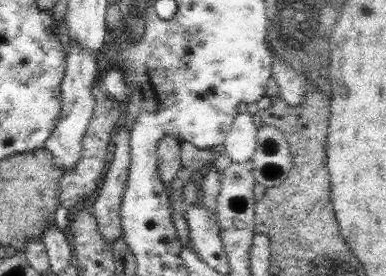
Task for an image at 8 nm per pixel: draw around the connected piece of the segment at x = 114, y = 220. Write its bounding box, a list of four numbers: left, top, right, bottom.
[90,127,130,247]

